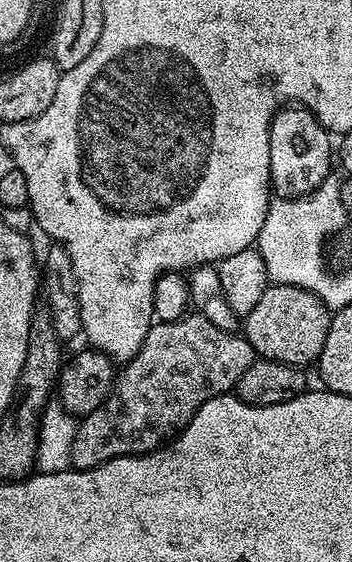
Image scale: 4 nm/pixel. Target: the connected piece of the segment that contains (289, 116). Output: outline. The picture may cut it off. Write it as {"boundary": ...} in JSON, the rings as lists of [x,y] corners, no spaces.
{"boundary":[[[290,103],[277,112],[269,128],[269,180],[272,188],[282,197],[304,197],[315,191],[315,187],[330,176],[329,164],[332,166],[335,161],[335,149],[331,141],[329,145],[329,140],[329,130],[323,128],[315,114],[304,105]]]}

